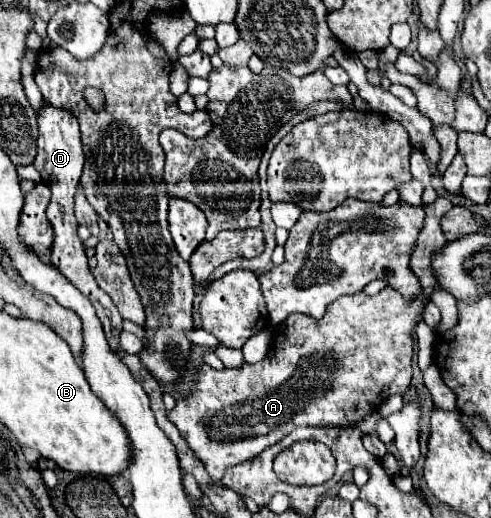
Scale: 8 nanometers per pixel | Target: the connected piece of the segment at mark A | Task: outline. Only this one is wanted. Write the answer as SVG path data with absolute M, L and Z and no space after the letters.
M439 196L433 204L423 206L427 218L425 218L423 230L421 230L417 242L415 242L415 248L413 248L411 260L409 260L411 270L413 270L413 274L419 278L419 286L421 286L421 294L419 294L417 298L405 300L395 288L383 288L383 290L381 290L379 294L375 294L375 296L367 296L365 292L359 292L359 294L353 294L353 296L343 296L343 298L331 302L331 304L327 306L327 310L325 310L325 316L319 318L319 320L317 320L317 318L311 318L311 316L307 316L307 314L291 314L291 316L281 324L281 328L275 328L271 350L269 350L269 354L267 354L261 362L257 362L257 364L245 364L245 366L241 366L241 368L225 368L225 370L215 370L215 368L203 364L203 366L199 368L195 392L193 392L187 400L179 400L177 406L167 414L167 418L179 428L181 436L187 440L187 444L189 444L189 448L195 452L195 456L199 456L201 460L215 460L215 458L211 458L211 456L223 456L223 454L225 454L225 456L229 456L229 462L233 462L233 466L235 466L235 464L241 464L241 462L245 462L245 460L255 458L255 454L259 454L259 452L265 450L267 446L271 446L271 444L275 444L275 442L281 442L281 440L283 440L287 434L291 434L295 428L301 428L301 426L355 426L363 416L375 412L375 408L377 408L385 398L389 398L391 394L405 394L405 390L407 390L407 386L409 386L409 382L411 382L413 332L415 332L417 324L423 320L423 310L425 310L427 302L431 300L431 292L433 292L433 288L435 288L435 278L431 278L431 254L433 254L435 250L439 250L439 246L443 246L443 242L447 242L447 238L445 238L445 234L443 234L443 230L441 230L441 218L443 218L443 214L447 214L451 208L453 208L451 200L447 200L447 198L443 198L443 196Z

